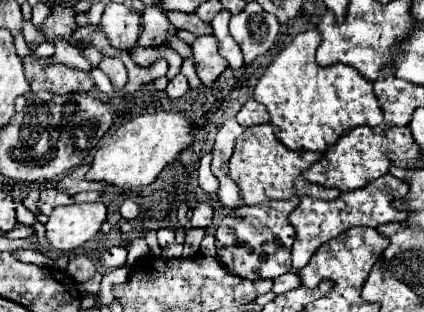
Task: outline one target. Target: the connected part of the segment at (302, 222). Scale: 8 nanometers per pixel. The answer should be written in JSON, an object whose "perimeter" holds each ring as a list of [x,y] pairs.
{"perimeter":[[[382,176],[378,180],[374,180],[372,184],[368,184],[366,188],[360,190],[352,190],[352,192],[342,192],[336,200],[324,202],[324,200],[310,200],[310,196],[302,196],[300,198],[300,206],[290,214],[290,222],[296,228],[296,242],[292,248],[292,266],[294,270],[304,268],[312,254],[326,244],[328,240],[336,238],[338,234],[346,232],[352,226],[380,226],[380,224],[388,224],[388,222],[404,222],[408,218],[408,212],[398,212],[392,206],[394,194],[392,188],[388,186],[388,182],[394,182],[396,178]]]}

